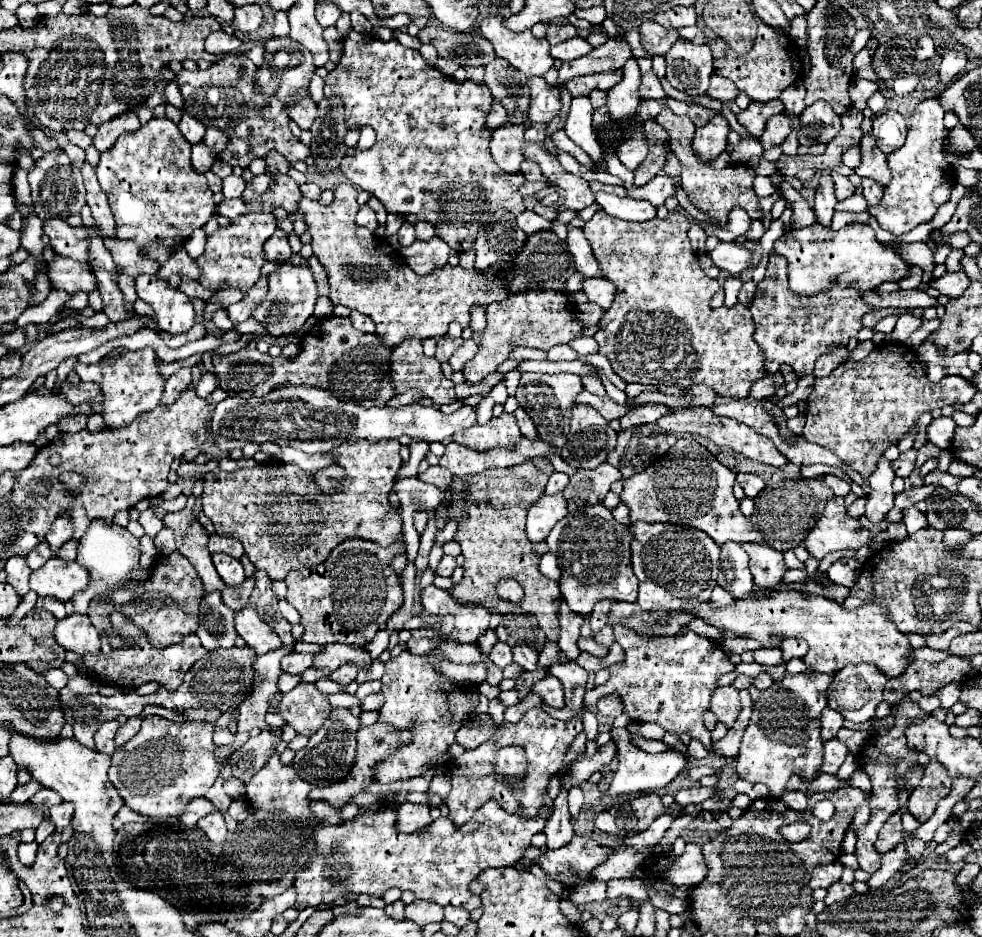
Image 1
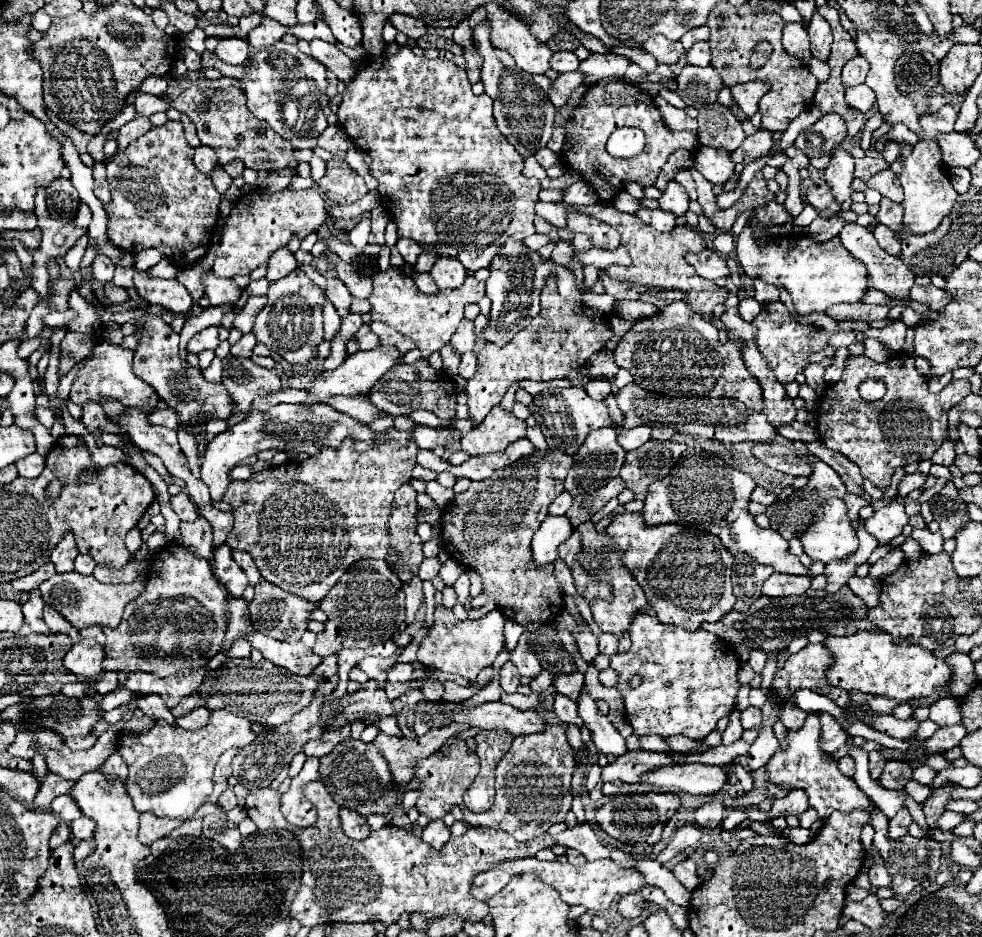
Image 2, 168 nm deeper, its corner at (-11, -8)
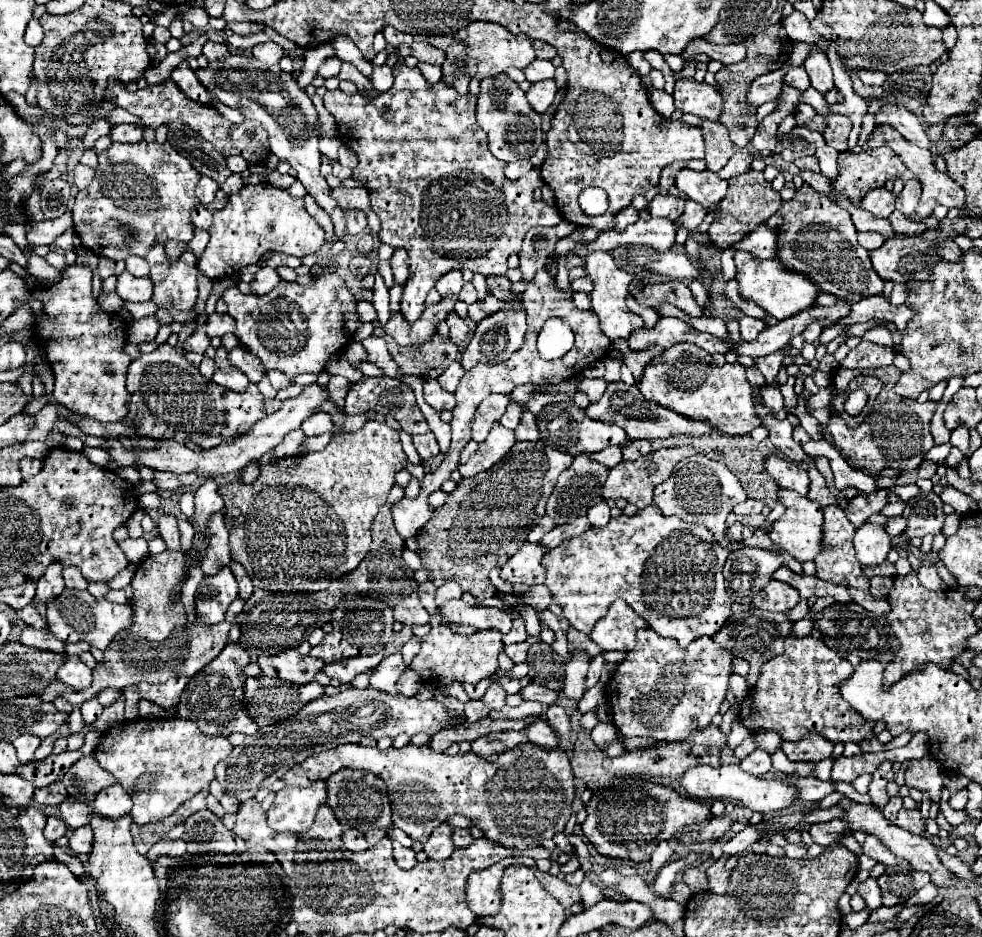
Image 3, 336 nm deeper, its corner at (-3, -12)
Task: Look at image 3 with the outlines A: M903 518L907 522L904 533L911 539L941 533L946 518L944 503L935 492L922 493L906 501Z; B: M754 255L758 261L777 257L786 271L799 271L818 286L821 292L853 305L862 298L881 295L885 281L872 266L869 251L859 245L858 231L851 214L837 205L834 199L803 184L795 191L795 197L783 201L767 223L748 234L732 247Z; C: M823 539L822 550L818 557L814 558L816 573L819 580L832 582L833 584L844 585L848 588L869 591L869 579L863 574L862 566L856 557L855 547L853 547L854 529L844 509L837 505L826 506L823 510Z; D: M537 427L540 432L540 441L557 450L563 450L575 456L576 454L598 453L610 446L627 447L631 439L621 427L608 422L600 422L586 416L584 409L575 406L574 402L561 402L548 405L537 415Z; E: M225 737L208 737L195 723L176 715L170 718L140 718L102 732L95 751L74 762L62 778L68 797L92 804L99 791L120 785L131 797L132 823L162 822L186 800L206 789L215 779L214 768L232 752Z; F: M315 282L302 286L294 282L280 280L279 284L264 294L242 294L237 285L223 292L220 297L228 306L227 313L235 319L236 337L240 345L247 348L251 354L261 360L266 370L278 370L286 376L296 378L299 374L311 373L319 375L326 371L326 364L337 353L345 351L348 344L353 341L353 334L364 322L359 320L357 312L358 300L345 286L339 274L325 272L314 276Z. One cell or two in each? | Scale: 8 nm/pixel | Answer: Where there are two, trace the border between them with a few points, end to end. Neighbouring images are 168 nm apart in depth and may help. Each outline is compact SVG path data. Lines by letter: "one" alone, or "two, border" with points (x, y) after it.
A: one
B: two, border (766, 223), (777, 235), (776, 256)
C: one
D: one
E: two, border (92, 754), (92, 757), (119, 783)
F: one

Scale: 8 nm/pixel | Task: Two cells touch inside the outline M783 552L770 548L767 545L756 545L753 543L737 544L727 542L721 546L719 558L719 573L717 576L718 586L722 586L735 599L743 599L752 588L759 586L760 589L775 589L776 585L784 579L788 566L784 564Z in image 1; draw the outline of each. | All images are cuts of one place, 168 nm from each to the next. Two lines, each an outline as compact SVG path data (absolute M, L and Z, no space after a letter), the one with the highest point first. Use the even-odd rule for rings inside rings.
M727 542L721 546L717 584L735 599L745 598L754 588L749 562L750 557L741 544Z
M743 543L742 548L750 557L750 573L755 586L770 590L780 585L788 570L788 566L784 564L783 552L767 545L753 543Z

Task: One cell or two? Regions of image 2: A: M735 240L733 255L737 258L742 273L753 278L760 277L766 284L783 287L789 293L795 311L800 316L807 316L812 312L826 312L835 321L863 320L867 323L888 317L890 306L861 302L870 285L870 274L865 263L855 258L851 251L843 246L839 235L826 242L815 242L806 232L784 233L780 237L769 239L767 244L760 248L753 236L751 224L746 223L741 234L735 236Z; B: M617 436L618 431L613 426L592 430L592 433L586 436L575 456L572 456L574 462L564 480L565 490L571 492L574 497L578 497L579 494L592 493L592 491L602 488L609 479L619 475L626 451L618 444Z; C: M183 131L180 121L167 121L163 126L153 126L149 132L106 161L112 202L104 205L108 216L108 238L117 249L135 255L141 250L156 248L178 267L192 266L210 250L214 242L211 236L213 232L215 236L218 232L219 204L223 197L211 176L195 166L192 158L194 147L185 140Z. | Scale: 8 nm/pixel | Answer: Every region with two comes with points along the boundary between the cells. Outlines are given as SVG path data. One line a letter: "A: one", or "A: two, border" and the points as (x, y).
A: two, border (860, 302), (837, 303), (831, 305), (826, 311)
B: one
C: one

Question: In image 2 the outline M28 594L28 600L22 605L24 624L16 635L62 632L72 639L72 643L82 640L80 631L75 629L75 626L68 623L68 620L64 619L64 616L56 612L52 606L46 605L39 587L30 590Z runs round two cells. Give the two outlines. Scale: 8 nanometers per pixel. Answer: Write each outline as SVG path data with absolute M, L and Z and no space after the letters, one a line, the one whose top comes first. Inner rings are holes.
M39 587L30 590L28 594L28 600L22 605L24 624L16 635L29 636L34 633L50 633L49 628L47 628L43 620L46 603L43 601Z
M45 605L43 620L47 628L49 628L50 633L65 633L72 639L72 643L77 643L77 641L82 640L82 637L79 635L80 631L75 629L75 626L71 623L68 623L68 620L64 619L64 616L56 612L52 606Z

